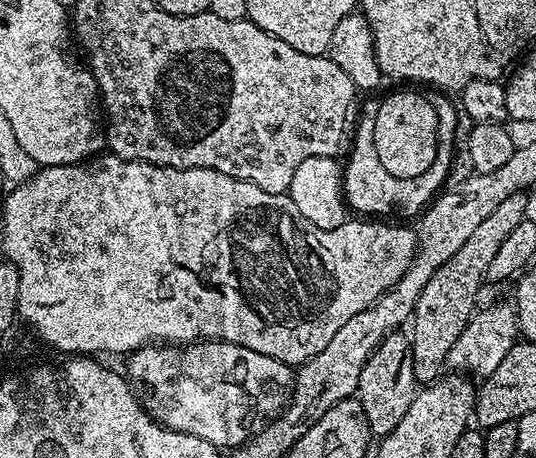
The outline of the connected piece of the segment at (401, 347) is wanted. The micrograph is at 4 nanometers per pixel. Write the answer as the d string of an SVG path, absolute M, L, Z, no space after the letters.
M404 332L389 333L375 347L371 359L363 363L363 371L359 374L359 387L355 397L361 402L363 415L367 415L370 434L380 439L395 431L399 419L407 415L407 407L411 407L419 383L415 379L413 360L411 359L410 338Z

